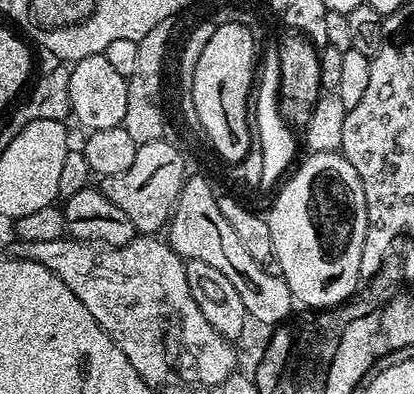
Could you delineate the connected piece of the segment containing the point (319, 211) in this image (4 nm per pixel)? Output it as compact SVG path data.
M343 153L312 154L298 166L291 171L292 179L290 174L287 181L279 187L280 195L277 196L272 211L267 211L266 214L270 240L274 244L274 262L275 265L280 265L279 273L297 303L305 302L308 305L305 307L308 308L336 308L347 303L351 299L348 297L355 292L356 285L361 285L362 282L362 240L368 227L366 196L362 192L358 172L354 172Z

